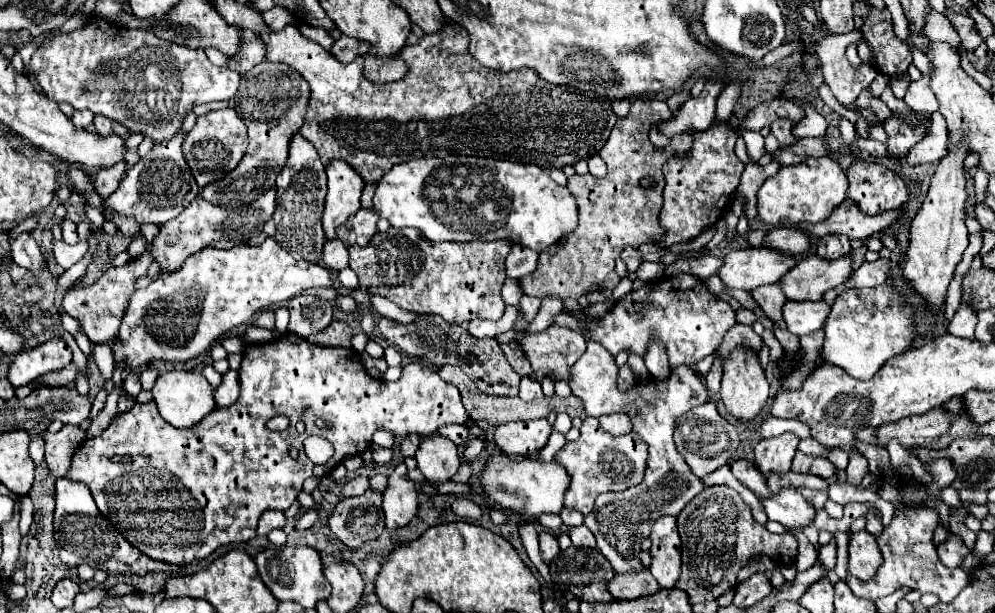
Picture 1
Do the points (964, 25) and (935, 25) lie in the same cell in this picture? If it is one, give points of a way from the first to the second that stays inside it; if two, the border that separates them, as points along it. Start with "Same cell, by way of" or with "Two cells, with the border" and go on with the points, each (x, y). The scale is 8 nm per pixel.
Two cells, with the border (945, 16), (948, 17), (956, 32), (958, 32), (962, 46), (966, 48)

